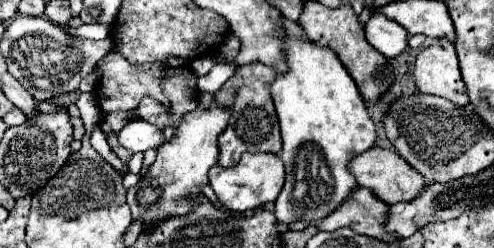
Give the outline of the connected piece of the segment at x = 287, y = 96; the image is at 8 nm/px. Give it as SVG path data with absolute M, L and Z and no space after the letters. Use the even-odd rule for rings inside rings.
M284 35L282 55L288 69L286 73L278 73L270 85L284 143L280 159L286 167L286 183L274 203L276 219L284 223L296 219L312 223L326 217L340 205L332 201L334 197L336 201L340 201L342 195L346 199L356 187L356 181L348 173L346 165L356 151L366 151L374 145L376 129L368 117L354 79L348 75L338 55L330 47ZM320 189L324 189L326 195Z

